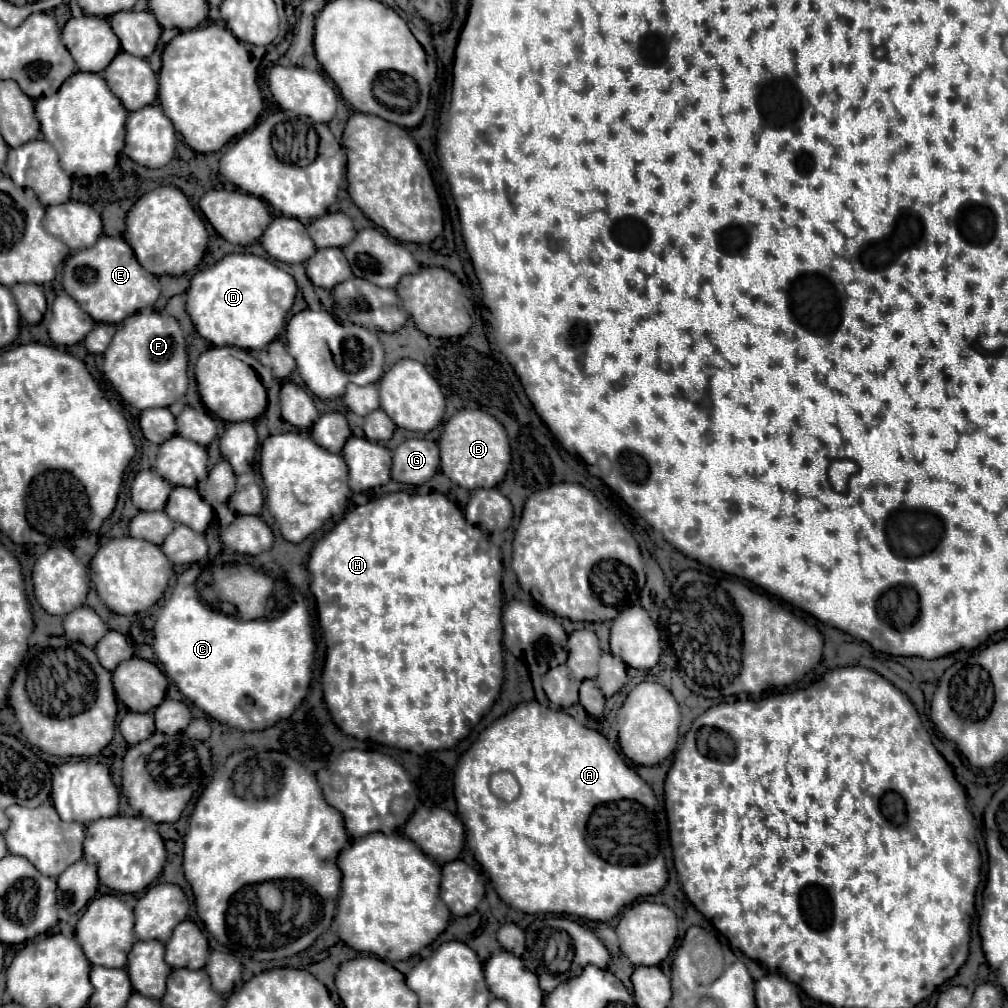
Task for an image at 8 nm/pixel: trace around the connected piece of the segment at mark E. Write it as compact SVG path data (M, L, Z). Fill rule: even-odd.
M99 236L97 244L73 252L63 266L63 288L75 302L95 320L105 324L119 324L129 314L149 308L159 298L155 276L141 268L131 252L131 246L121 238Z

